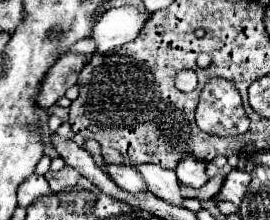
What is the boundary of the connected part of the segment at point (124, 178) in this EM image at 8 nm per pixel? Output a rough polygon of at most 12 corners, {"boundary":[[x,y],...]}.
{"boundary":[[108,166],[112,180],[130,194],[150,192],[134,168]]}

